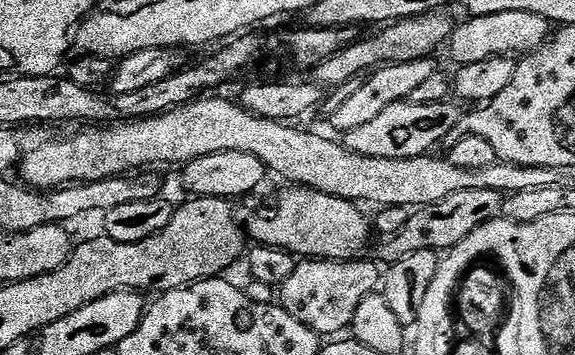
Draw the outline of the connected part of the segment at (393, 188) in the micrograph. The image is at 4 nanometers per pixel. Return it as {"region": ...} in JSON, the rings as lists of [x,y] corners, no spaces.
{"region":[[[205,95],[183,107],[175,107],[171,111],[160,113],[157,117],[145,117],[141,121],[122,121],[109,123],[104,127],[85,127],[82,128],[85,129],[82,133],[77,133],[66,141],[49,141],[42,149],[30,148],[19,162],[22,177],[20,180],[34,190],[52,190],[74,182],[107,180],[108,177],[129,175],[146,167],[177,164],[180,166],[203,155],[215,155],[215,151],[247,151],[264,163],[270,174],[278,173],[294,186],[323,191],[332,197],[347,199],[354,203],[370,201],[371,204],[377,205],[376,207],[420,207],[439,203],[439,199],[447,199],[447,195],[455,195],[455,191],[468,189],[490,189],[508,195],[519,191],[536,191],[538,187],[551,187],[559,181],[558,170],[547,167],[498,163],[491,167],[482,167],[479,171],[467,171],[463,167],[455,167],[455,163],[451,163],[444,156],[433,157],[437,155],[407,159],[375,159],[371,155],[359,155],[345,148],[340,140],[332,141],[329,137],[320,137],[317,133],[296,129],[298,126],[293,123],[263,119],[244,109],[236,100],[228,101],[225,97],[217,96],[221,95]]]}

